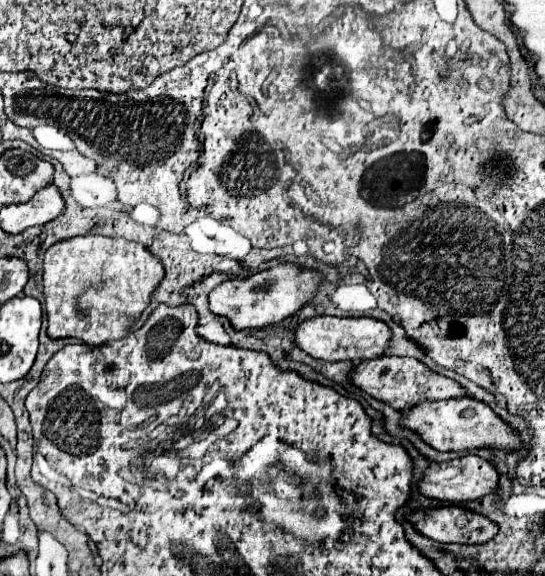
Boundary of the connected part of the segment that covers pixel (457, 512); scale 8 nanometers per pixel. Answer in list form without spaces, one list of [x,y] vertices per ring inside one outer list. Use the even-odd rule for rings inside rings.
[[[441,507],[427,515],[411,513],[407,519],[419,533],[439,543],[485,543],[499,531],[497,523],[467,507]]]

